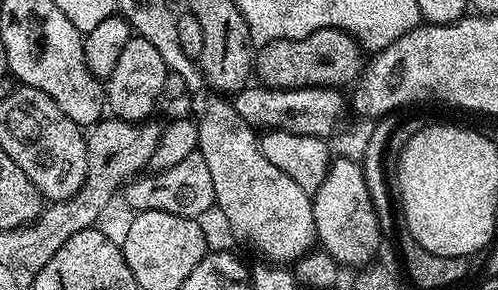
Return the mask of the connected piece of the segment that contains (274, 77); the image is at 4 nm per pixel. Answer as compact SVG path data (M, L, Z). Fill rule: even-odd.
M319 29L293 41L271 41L259 50L254 69L270 89L334 89L359 78L366 64L363 55L360 42L343 29Z

